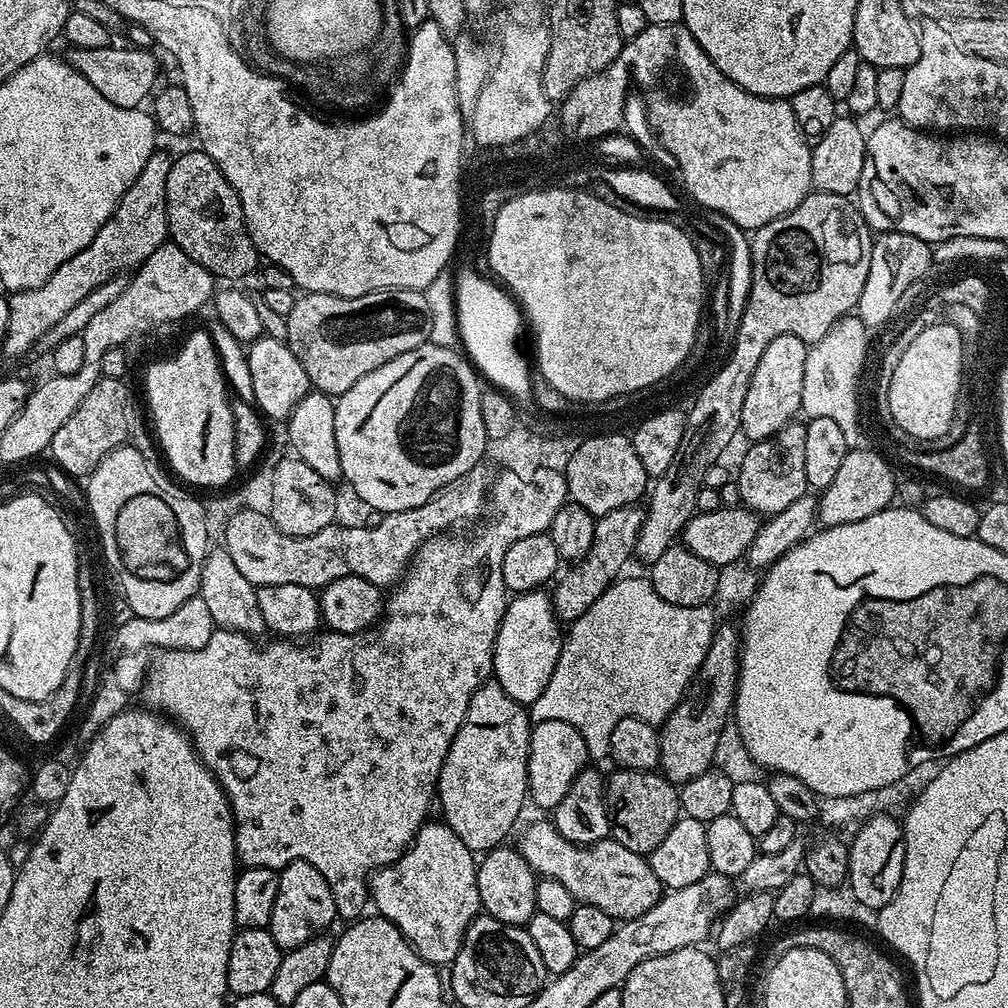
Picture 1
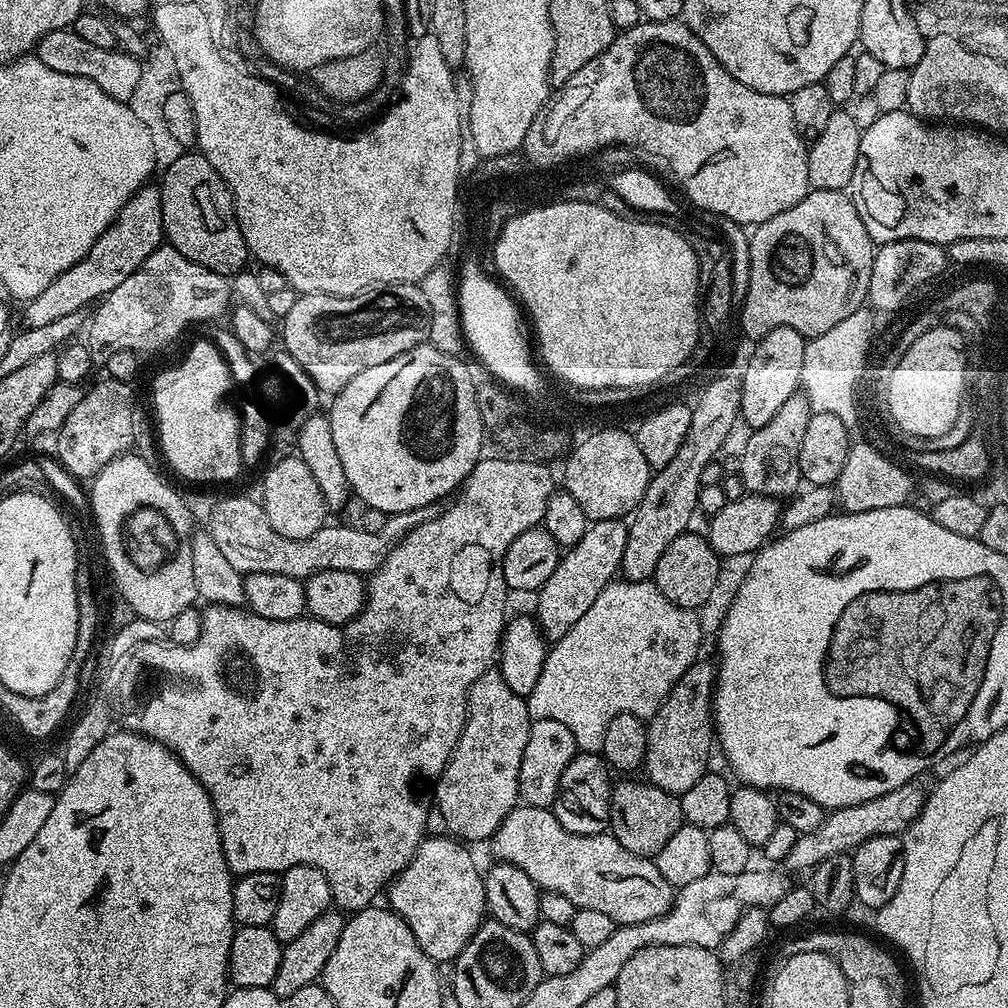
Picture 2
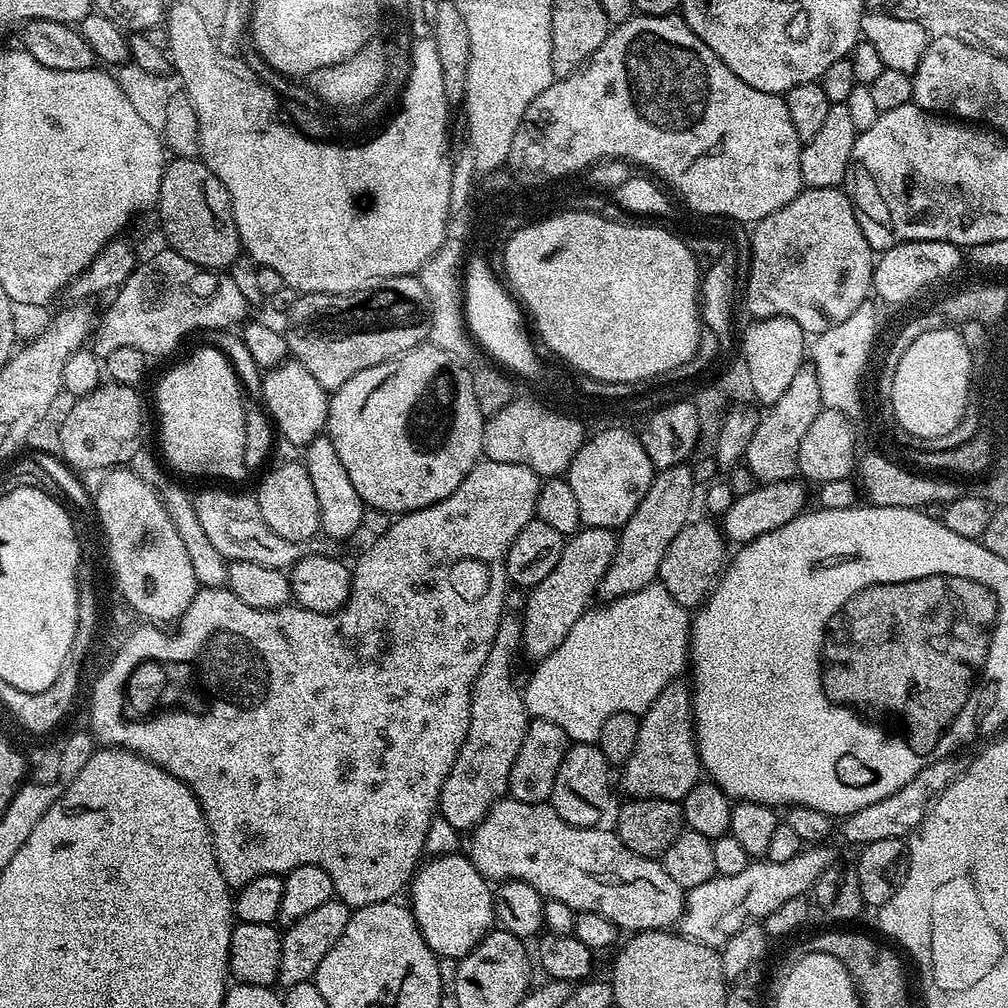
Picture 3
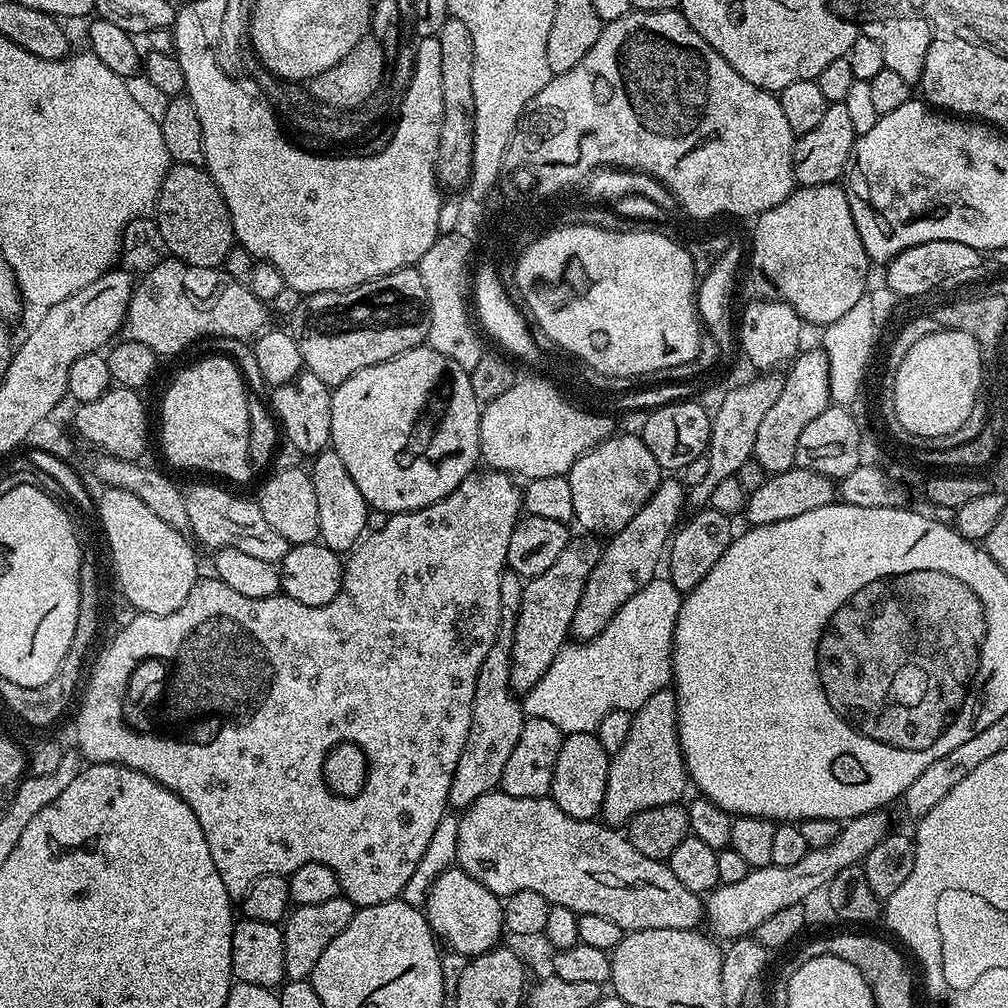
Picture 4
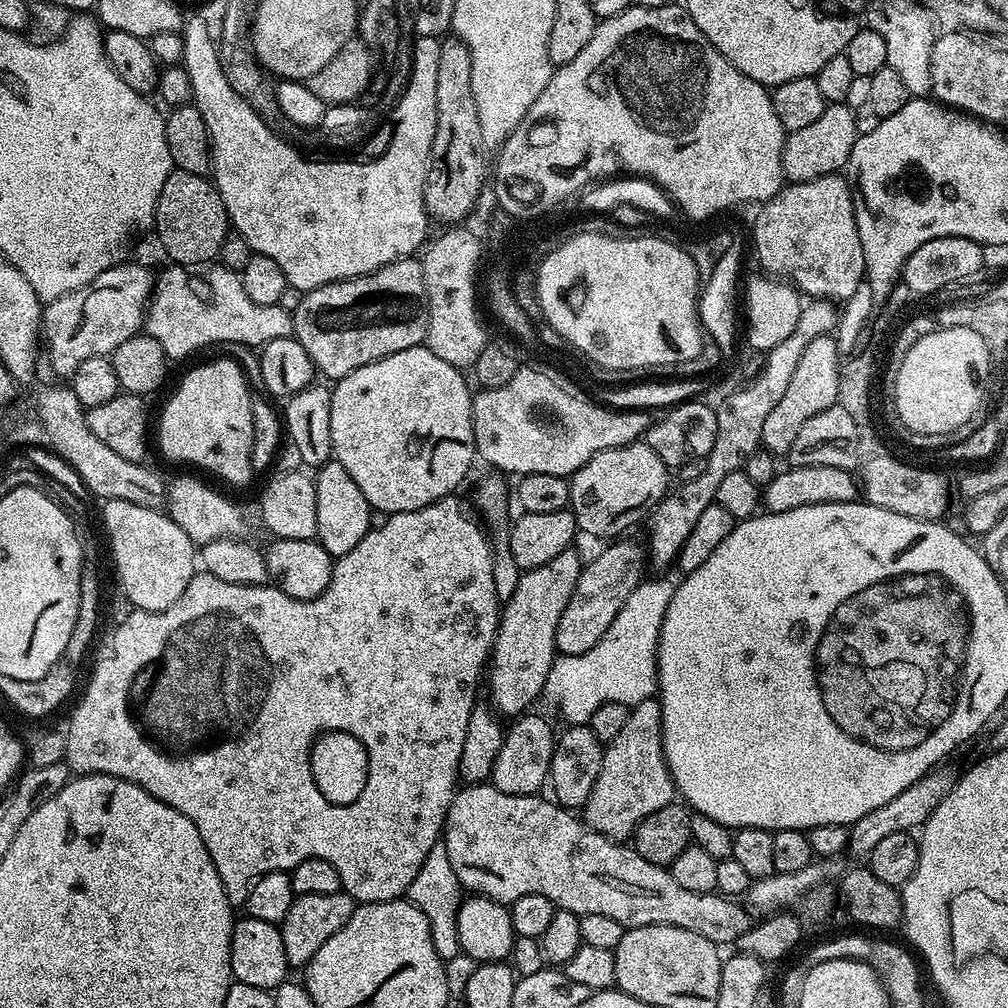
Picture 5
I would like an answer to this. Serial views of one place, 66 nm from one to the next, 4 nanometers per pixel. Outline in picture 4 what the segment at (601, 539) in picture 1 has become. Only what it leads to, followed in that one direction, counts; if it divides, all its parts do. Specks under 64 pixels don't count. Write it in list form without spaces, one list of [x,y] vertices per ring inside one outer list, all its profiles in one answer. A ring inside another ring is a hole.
[[[580,534],[577,540],[576,537],[569,539],[566,550],[558,554],[558,562],[554,562],[550,570],[531,577],[525,583],[522,608],[514,626],[512,643],[510,682],[513,692],[523,694],[530,691],[540,681],[542,674],[550,670],[550,662],[554,662],[561,648],[569,643],[574,610],[578,610],[578,598],[582,598],[586,578],[590,578],[590,570],[594,570],[600,560],[601,551],[602,544],[599,539]]]

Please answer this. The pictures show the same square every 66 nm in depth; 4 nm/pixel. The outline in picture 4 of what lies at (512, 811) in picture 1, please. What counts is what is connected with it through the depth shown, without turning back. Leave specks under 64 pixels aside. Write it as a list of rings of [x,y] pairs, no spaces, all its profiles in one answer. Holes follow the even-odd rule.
[[[506,570],[500,575],[498,582],[500,629],[494,646],[490,646],[490,654],[486,654],[486,659],[482,661],[482,666],[478,670],[478,678],[474,686],[470,734],[466,734],[466,746],[462,750],[462,758],[458,758],[458,766],[450,782],[448,803],[456,810],[468,808],[487,792],[495,792],[499,789],[502,770],[506,770],[506,762],[510,759],[514,746],[518,746],[518,738],[522,734],[526,717],[517,693],[511,689],[510,666],[514,626],[518,622],[518,614],[522,608],[525,583],[525,577],[511,570]]]

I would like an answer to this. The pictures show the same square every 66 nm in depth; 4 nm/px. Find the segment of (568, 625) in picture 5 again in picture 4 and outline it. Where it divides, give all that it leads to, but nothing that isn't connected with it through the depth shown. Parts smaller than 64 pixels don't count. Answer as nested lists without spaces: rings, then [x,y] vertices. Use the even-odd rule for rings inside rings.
[[[676,478],[661,479],[646,506],[642,506],[622,531],[603,545],[600,560],[594,570],[590,570],[582,598],[578,598],[578,610],[574,610],[570,632],[577,641],[592,640],[608,625],[610,618],[614,618],[614,614],[618,614],[618,610],[622,610],[638,590],[642,590],[642,586],[657,579],[659,572],[656,571],[659,568],[661,571],[672,534],[681,523],[680,511],[683,508],[686,508],[685,485]]]

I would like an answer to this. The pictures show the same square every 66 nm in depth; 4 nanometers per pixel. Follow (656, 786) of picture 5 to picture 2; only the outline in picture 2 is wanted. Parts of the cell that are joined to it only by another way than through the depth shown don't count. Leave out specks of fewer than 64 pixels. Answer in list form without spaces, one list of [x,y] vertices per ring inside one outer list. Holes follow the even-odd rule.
[[[705,658],[697,659],[678,678],[678,682],[670,690],[670,694],[658,706],[658,710],[647,721],[648,737],[646,738],[646,758],[642,769],[643,775],[648,783],[658,786],[667,792],[682,793],[690,790],[698,778],[702,778],[705,772],[709,771],[708,759],[714,752],[714,721],[712,719],[712,694],[716,691],[716,669],[717,665],[712,664]]]

